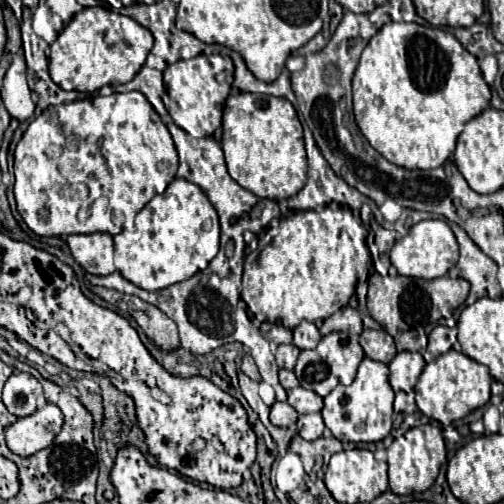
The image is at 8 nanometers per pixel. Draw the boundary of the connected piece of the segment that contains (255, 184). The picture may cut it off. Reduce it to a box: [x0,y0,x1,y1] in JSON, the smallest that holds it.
[222,93,306,201]

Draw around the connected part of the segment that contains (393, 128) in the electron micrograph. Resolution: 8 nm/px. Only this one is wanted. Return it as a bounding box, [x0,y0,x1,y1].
[352,23,490,169]

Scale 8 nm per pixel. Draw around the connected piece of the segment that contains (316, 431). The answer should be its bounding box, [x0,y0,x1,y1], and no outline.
[298,413,324,439]

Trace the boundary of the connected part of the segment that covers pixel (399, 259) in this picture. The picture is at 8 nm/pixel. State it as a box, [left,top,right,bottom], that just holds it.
[390,219,458,279]

